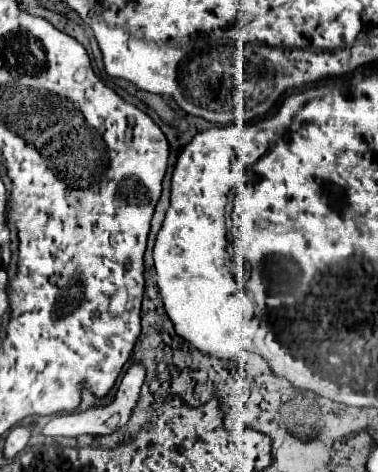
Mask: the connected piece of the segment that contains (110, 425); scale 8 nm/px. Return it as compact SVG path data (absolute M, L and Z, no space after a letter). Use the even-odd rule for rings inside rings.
M134 361L130 367L128 367L128 371L126 371L126 375L124 375L124 379L122 379L122 383L120 383L120 387L118 387L118 391L116 391L116 397L114 397L114 401L112 403L106 403L106 405L98 405L98 407L90 407L90 409L86 409L86 411L80 411L80 413L62 413L62 415L54 415L48 423L46 423L46 427L42 429L42 435L52 435L52 437L58 437L58 435L84 435L84 433L92 433L92 435L108 435L108 433L114 433L114 431L118 431L122 425L126 425L126 421L130 419L130 413L132 413L132 409L134 409L134 405L136 405L136 401L138 401L138 395L140 395L140 387L142 387L142 383L144 383L144 365L142 363L138 363L138 361Z

